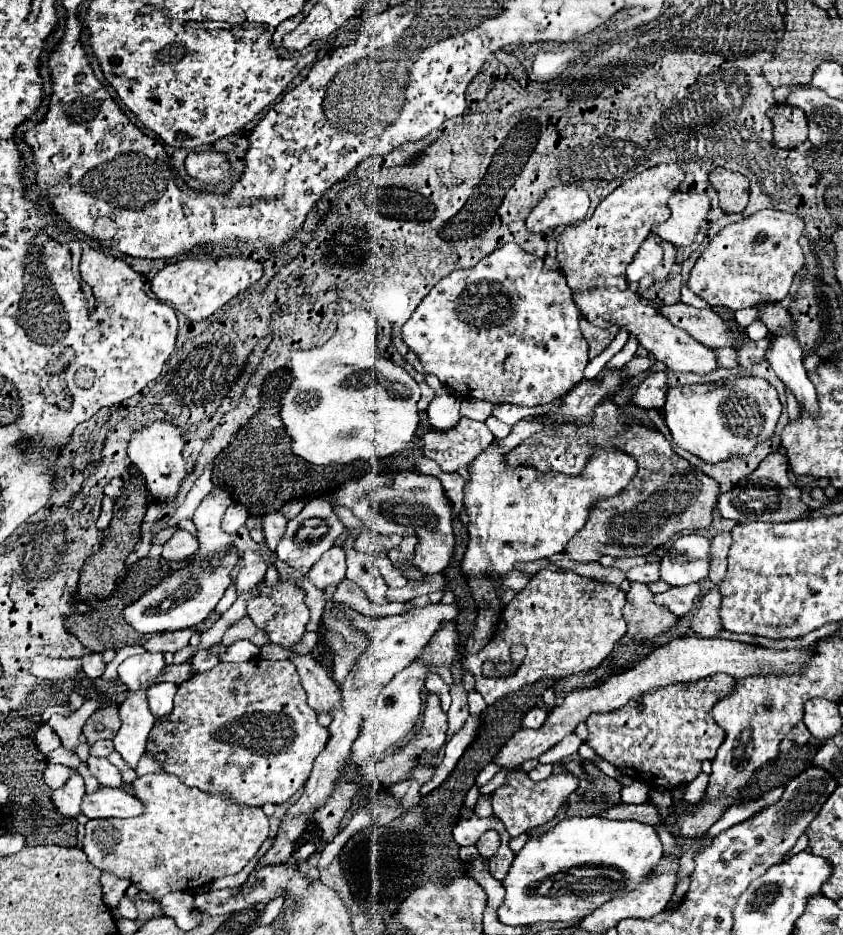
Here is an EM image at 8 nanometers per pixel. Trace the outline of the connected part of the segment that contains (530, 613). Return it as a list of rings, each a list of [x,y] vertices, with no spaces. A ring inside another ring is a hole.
[[[543,568],[505,606],[491,642],[481,652],[465,656],[461,666],[475,676],[475,690],[489,706],[523,686],[535,684],[537,680],[587,674],[611,654],[615,642],[627,632],[621,616],[623,604],[625,592],[619,586],[585,578],[571,570]],[[513,644],[523,644],[527,648],[527,656],[523,664],[511,672],[509,650]],[[485,660],[495,664],[499,672],[497,678],[485,678],[481,674]]]

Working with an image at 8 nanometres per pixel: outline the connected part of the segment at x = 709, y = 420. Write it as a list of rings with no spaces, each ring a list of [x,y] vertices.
[[[735,376],[727,378],[723,384],[669,388],[661,412],[677,446],[689,450],[707,464],[715,464],[731,456],[747,456],[759,442],[771,438],[781,416],[781,402],[777,390],[769,382]]]

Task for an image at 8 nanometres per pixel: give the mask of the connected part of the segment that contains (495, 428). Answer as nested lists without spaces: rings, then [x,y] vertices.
[[[489,416],[489,418],[485,420],[485,424],[489,426],[489,430],[493,432],[495,438],[505,438],[505,436],[509,436],[509,432],[511,432],[511,426],[507,426],[505,422],[501,422],[501,420],[495,418],[495,416]]]

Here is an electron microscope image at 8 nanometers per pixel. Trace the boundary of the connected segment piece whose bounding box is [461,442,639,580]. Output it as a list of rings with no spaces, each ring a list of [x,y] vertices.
[[[491,442],[485,450],[481,450],[475,460],[469,464],[469,480],[465,482],[465,498],[463,506],[469,516],[469,544],[465,550],[465,556],[461,560],[461,572],[465,576],[477,578],[503,578],[509,572],[515,570],[515,564],[519,562],[531,562],[537,558],[549,558],[557,552],[563,552],[567,542],[575,536],[579,528],[585,526],[593,506],[601,502],[603,498],[615,496],[623,492],[631,480],[637,474],[637,462],[635,458],[629,458],[629,454],[623,454],[621,450],[609,450],[605,446],[595,446],[593,456],[587,460],[579,476],[567,476],[567,474],[543,474],[541,470],[535,470],[533,466],[511,466],[507,464],[507,454],[501,452],[501,446]]]

